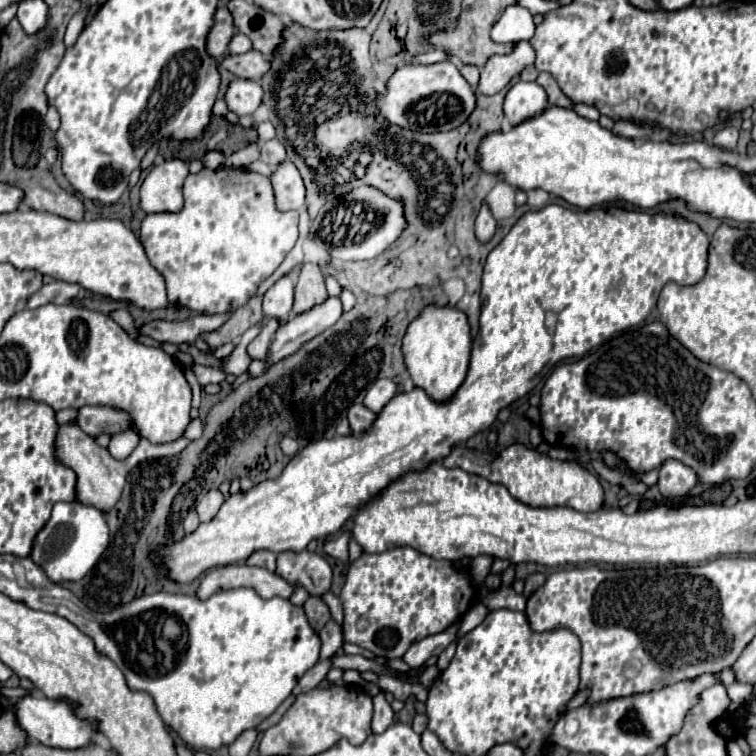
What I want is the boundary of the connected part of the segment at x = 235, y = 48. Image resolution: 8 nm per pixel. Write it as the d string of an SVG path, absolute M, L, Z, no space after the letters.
M235 33L229 41L227 53L245 53L245 51L251 51L251 39L243 33Z

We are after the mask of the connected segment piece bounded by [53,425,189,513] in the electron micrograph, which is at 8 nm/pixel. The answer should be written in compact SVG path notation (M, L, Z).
M59 425L57 429L57 435L55 435L55 459L73 469L75 475L77 475L77 483L75 483L75 489L77 489L77 501L79 503L87 503L87 505L93 505L93 507L99 507L103 513L109 511L117 501L119 501L119 495L123 491L123 483L125 483L125 477L129 475L129 471L133 467L137 467L139 463L143 463L145 459L159 459L159 457L173 457L177 455L179 451L183 451L183 447L187 447L187 439L175 439L171 443L163 443L155 445L141 436L139 445L127 459L119 461L115 457L111 457L111 453L97 445L89 435L83 435L83 431L79 431L79 427L75 425Z

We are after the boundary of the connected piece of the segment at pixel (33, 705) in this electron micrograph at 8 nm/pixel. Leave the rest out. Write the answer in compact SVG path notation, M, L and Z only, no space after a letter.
M25 695L15 703L13 711L17 717L17 725L27 733L27 737L49 747L79 749L85 747L89 743L89 737L97 731L97 725L93 721L79 719L67 701L53 701L41 695Z

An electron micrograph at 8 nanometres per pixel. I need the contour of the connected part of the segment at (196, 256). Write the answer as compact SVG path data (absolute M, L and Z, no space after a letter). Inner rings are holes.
M235 167L189 173L183 185L185 205L177 213L149 213L141 223L141 243L151 265L165 277L167 297L197 313L225 313L245 305L269 275L283 263L299 239L299 211L279 211L271 179Z

